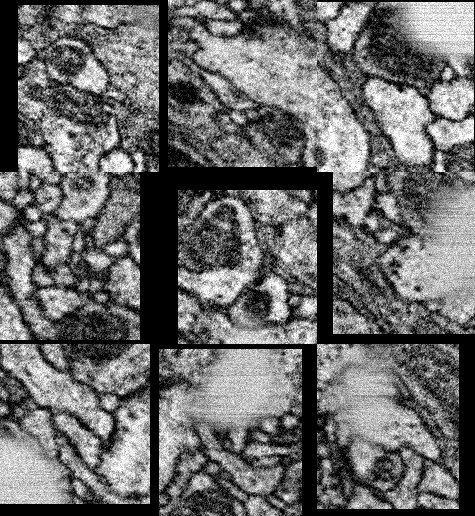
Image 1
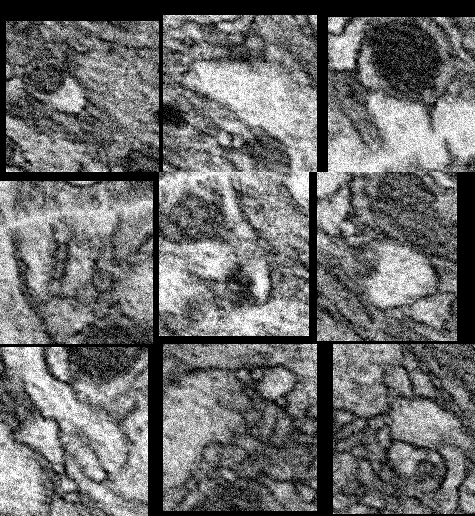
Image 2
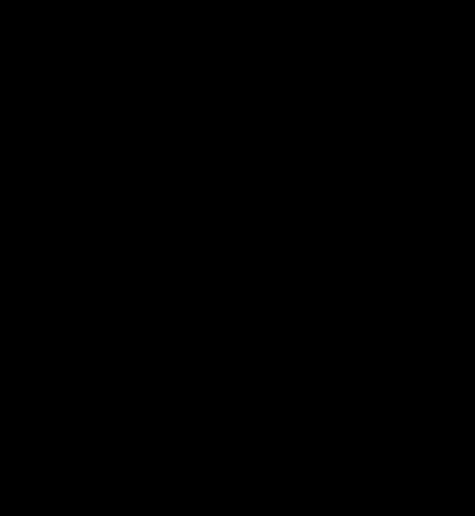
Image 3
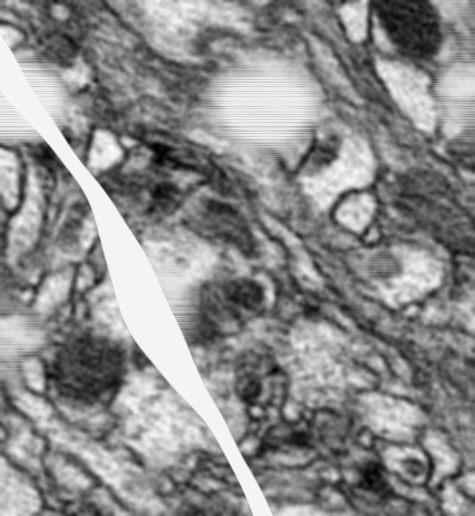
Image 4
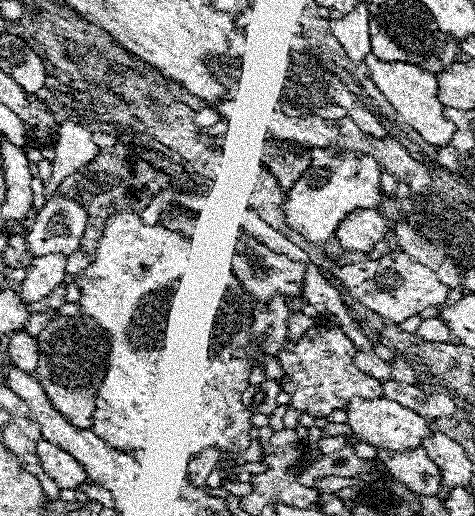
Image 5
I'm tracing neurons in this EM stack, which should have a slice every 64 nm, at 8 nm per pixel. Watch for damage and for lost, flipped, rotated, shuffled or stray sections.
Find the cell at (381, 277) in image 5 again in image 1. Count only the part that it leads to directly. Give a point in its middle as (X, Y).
(421, 270)

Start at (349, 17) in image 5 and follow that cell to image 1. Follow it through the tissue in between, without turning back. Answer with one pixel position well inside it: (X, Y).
(341, 32)

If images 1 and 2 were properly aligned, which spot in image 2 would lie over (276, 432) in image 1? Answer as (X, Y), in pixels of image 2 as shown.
(304, 420)

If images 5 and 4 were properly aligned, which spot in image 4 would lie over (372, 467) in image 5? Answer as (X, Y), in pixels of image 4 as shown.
(368, 458)

